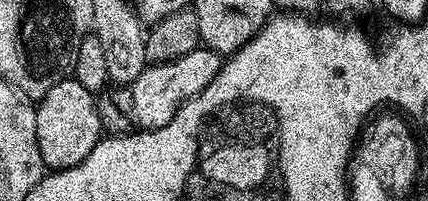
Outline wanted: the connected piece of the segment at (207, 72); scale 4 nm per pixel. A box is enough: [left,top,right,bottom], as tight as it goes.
[130,47,221,131]

